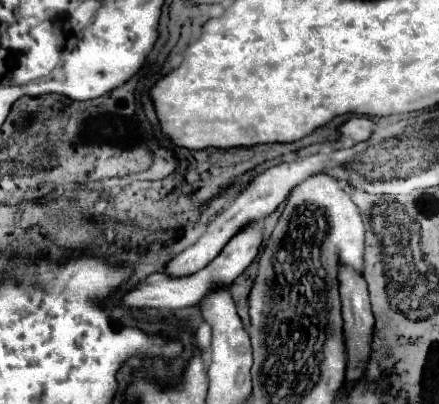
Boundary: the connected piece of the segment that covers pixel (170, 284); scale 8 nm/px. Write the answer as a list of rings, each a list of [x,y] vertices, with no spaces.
[[[250,224],[246,226],[242,232],[238,232],[226,246],[224,250],[200,272],[190,274],[190,276],[168,276],[166,272],[162,274],[150,274],[144,282],[140,282],[132,292],[128,292],[120,304],[128,306],[128,308],[164,308],[164,310],[176,310],[176,308],[186,308],[186,306],[194,306],[198,302],[204,300],[204,296],[208,296],[210,292],[214,292],[214,288],[226,288],[230,286],[236,276],[240,276],[248,264],[256,258],[258,248],[262,242],[262,226],[260,224]]]

